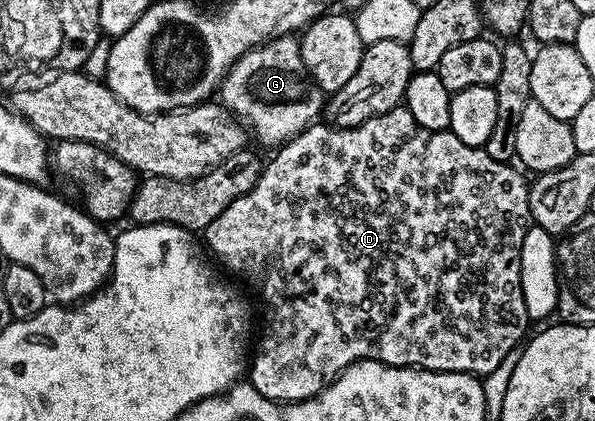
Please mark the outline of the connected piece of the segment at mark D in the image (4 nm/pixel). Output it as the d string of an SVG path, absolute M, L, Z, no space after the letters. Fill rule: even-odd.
M406 106L369 118L352 128L337 128L326 122L310 124L272 156L275 157L264 163L261 178L253 190L217 214L205 229L205 244L213 256L215 251L214 259L220 265L223 263L228 273L236 272L241 279L248 280L267 307L263 337L255 348L255 357L249 360L249 382L261 395L280 402L308 400L326 390L339 373L359 360L376 360L398 368L428 368L434 372L488 374L497 370L506 355L520 347L529 326L521 290L521 246L533 221L527 193L529 184L526 179L523 181L524 173L518 167L489 158L486 147L465 146L450 130L425 130Z

